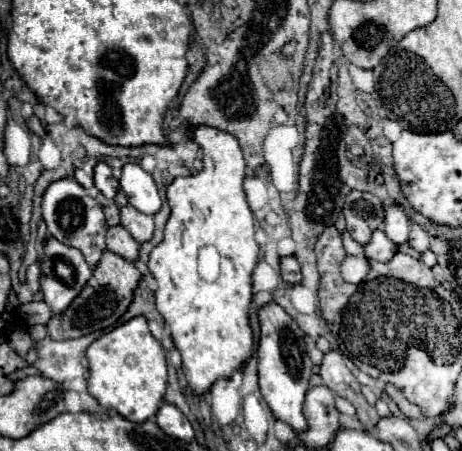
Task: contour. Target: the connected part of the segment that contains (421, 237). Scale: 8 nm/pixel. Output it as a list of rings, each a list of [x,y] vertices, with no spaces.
[[[412,224],[412,230],[410,230],[410,240],[408,240],[408,244],[416,250],[416,252],[426,252],[428,248],[430,248],[430,244],[428,244],[428,234],[424,232],[424,228],[420,226],[420,224]]]

